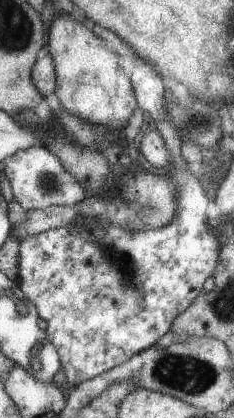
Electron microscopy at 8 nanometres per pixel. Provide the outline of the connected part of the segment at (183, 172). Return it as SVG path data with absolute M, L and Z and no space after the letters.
M91 30L102 40L107 41L116 54L124 54L134 62L133 79L134 94L137 95L138 106L143 110L151 128L161 134L166 148L170 151L173 164L170 166L170 178L175 182L175 199L177 210L175 217L168 224L147 231L129 231L120 226L100 227L96 222L90 227L84 222L82 230L73 229L74 223L66 227L48 229L41 233L24 237L19 242L17 254L16 282L24 296L35 306L37 315L46 322L45 333L48 340L56 348L60 367L63 368L69 385L77 385L91 379L108 369L122 364L134 353L149 348L156 340L167 332L181 310L189 304L202 290L202 282L213 276L218 254L218 242L212 230L206 224L206 197L204 181L198 180L188 170L184 157L180 154L181 138L177 128L167 119L164 110L164 86L159 72L135 50L127 45L116 34L104 30Z

